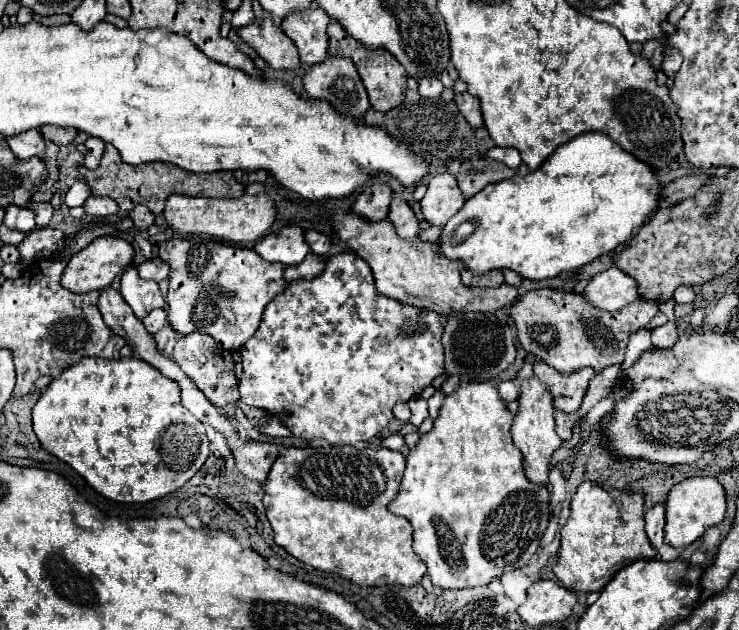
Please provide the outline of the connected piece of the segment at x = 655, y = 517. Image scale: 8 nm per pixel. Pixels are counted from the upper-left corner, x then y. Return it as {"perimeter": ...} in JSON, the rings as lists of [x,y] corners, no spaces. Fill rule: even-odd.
{"perimeter":[[[654,505],[646,511],[646,535],[654,549],[660,549],[664,543],[664,505]]]}

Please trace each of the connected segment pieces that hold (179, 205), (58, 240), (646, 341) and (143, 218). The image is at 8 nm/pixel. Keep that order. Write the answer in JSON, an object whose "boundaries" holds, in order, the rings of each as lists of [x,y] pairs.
{"boundaries":[[[[172,195],[166,199],[164,217],[168,225],[182,235],[206,235],[220,241],[230,241],[236,245],[252,245],[270,233],[276,219],[276,203],[270,195],[242,195],[238,199],[206,199]]],[[[44,227],[44,229],[34,229],[26,235],[26,239],[16,245],[22,259],[24,261],[32,261],[36,257],[38,251],[46,249],[46,251],[58,251],[62,245],[64,245],[64,233],[58,231],[58,229],[50,229],[50,227]]],[[[642,329],[642,331],[636,331],[632,333],[632,339],[628,343],[628,351],[626,351],[626,361],[621,364],[621,370],[619,372],[617,381],[622,384],[625,379],[626,369],[636,361],[636,357],[644,351],[648,351],[652,347],[652,341],[650,341],[650,331],[648,329]]],[[[136,205],[130,211],[130,219],[134,221],[136,229],[148,229],[154,223],[154,213],[148,207],[144,207],[144,205]]]]}

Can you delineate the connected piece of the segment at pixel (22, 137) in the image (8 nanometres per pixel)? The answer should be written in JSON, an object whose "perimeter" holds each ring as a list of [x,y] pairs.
{"perimeter":[[[28,129],[28,131],[22,131],[20,135],[14,135],[14,137],[8,137],[6,139],[10,149],[14,151],[16,157],[20,159],[30,159],[34,155],[42,155],[46,145],[44,145],[44,137],[40,135],[38,129]]]}

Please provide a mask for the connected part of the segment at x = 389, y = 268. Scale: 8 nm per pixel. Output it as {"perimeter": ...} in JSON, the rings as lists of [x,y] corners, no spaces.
{"perimeter":[[[338,211],[334,213],[332,221],[340,239],[346,239],[346,245],[370,265],[376,281],[376,291],[380,291],[380,295],[386,295],[394,301],[418,309],[436,311],[438,315],[450,315],[450,313],[470,313],[470,311],[494,313],[502,307],[512,305],[518,297],[518,287],[506,283],[500,285],[498,289],[464,287],[458,273],[458,261],[442,257],[438,251],[438,243],[424,243],[418,237],[400,239],[396,231],[392,231],[388,219],[380,223],[368,223],[358,215]]]}

